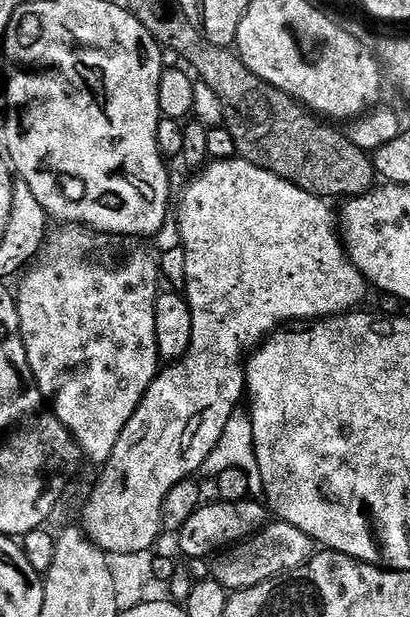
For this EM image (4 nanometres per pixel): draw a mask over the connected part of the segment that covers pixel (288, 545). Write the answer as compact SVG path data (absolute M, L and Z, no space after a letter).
M280 520L268 523L260 534L230 547L218 560L213 572L214 581L230 592L246 590L255 584L280 577L308 563L315 553L315 543L299 528Z

